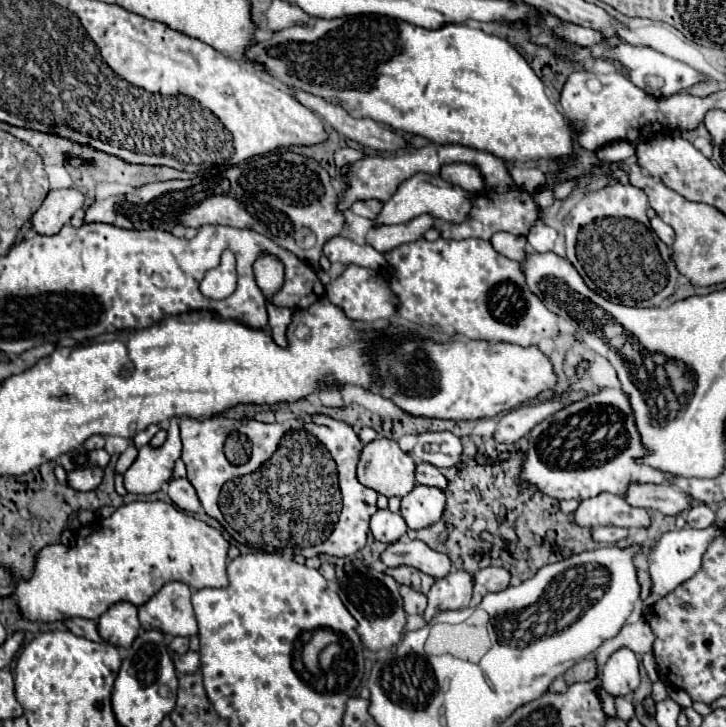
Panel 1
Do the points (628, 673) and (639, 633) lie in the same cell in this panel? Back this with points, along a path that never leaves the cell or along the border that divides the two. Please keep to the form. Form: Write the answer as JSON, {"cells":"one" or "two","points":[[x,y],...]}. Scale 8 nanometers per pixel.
{"cells":"two","points":[[601,669],[604,668],[607,659],[617,649],[621,649],[624,646],[634,651],[636,656],[640,658]]}

